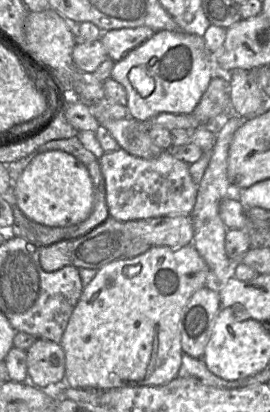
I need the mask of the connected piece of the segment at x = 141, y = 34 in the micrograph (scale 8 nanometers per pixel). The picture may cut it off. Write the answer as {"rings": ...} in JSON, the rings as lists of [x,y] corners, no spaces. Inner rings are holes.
{"rings":[[[147,26],[112,29],[102,32],[99,39],[106,50],[107,57],[116,62],[152,37],[155,32]]]}

